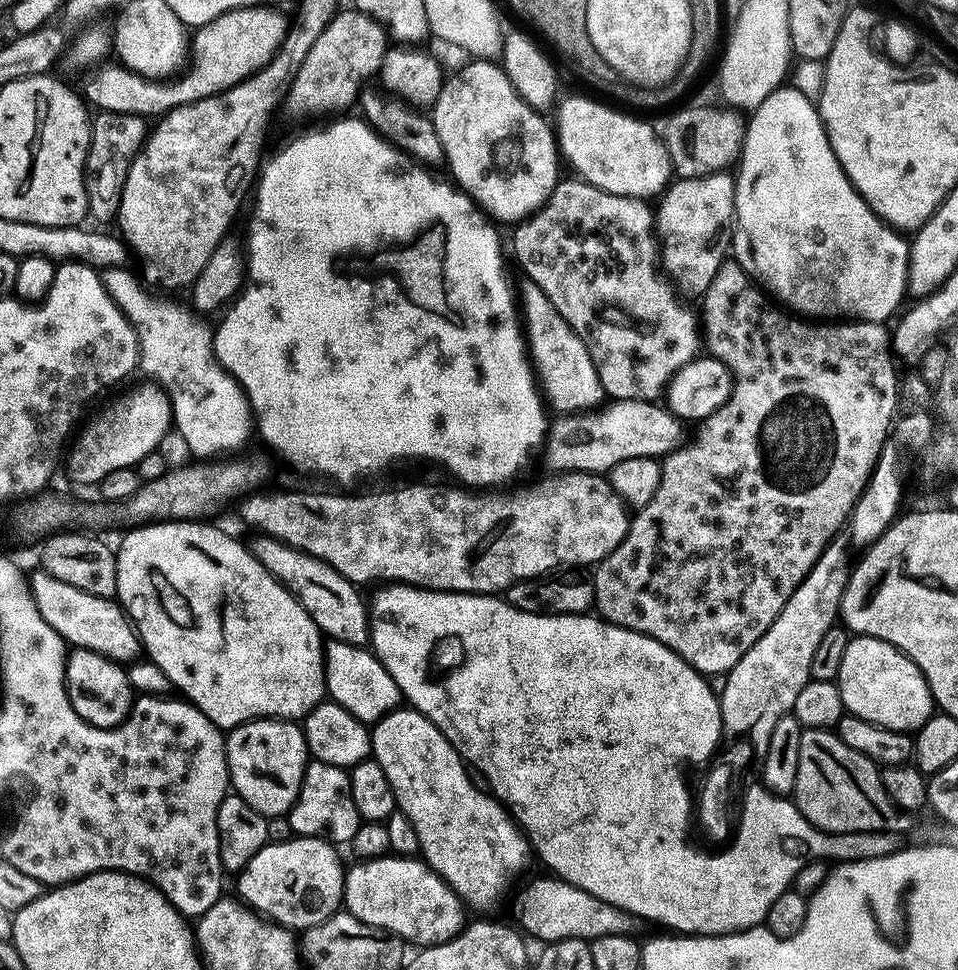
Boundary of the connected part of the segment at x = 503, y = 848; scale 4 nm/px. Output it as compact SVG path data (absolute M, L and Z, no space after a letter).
M401 706L397 708L396 711L386 714L381 720L377 720L375 724L371 725L370 735L372 738L371 755L378 762L378 766L382 766L382 770L386 770L386 778L390 778L390 786L394 790L397 809L404 812L406 818L410 818L410 826L414 826L414 834L418 834L418 842L420 843L419 855L422 857L424 863L427 864L428 867L433 868L435 872L455 890L456 895L464 901L469 909L494 907L495 904L499 902L500 895L527 870L528 859L533 859L534 856L534 849L532 845L528 843L528 837L524 835L520 825L512 819L507 807L501 804L495 796L472 783L469 769L466 767L465 761L461 760L456 748L442 735L438 730L438 726L434 726L434 722L427 720L427 718L425 718L421 712L417 712L415 708L411 706Z

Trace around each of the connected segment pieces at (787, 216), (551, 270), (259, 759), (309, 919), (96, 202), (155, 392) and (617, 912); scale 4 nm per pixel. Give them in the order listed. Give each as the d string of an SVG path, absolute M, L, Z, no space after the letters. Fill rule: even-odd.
M781 86L774 89L747 117L744 129L744 150L740 153L739 168L740 173L735 173L734 176L736 182L736 219L730 252L736 263L742 266L742 270L747 276L752 277L757 285L767 289L785 309L804 318L819 318L824 322L836 322L841 318L847 318L852 322L878 324L888 322L888 319L891 321L897 315L896 307L903 300L906 300L908 291L909 241L903 240L900 237L903 235L897 229L890 228L884 221L879 220L874 214L874 210L870 210L867 202L856 193L856 188L848 181L848 176L842 170L842 166L830 146L828 135L824 129L824 121L820 119L819 107L813 101L808 100L798 89L791 86Z
M561 179L550 194L548 203L537 210L537 212L533 212L527 220L519 221L519 223L511 229L511 232L513 231L512 252L516 255L516 260L520 263L521 270L524 271L523 275L527 277L527 279L533 280L533 282L540 287L542 294L546 294L546 298L550 298L554 310L558 310L558 314L562 314L562 318L566 318L566 322L574 330L574 334L578 334L578 338L582 338L582 342L586 346L586 350L594 362L598 378L604 387L605 397L611 398L613 401L624 399L647 400L651 402L659 401L661 396L665 393L666 387L669 384L669 380L672 379L672 376L675 375L677 370L684 367L686 363L690 363L697 355L697 317L695 320L695 318L692 317L691 310L683 308L683 306L680 305L681 297L679 295L676 295L676 297L672 294L673 289L669 287L658 271L658 242L654 237L653 209L651 207L648 209L647 206L644 205L647 203L645 203L643 199L635 196L610 194L606 190L595 188L592 184L587 184L587 182L582 179L571 179L572 180Z
M279 718L250 720L227 733L224 749L228 755L230 788L235 795L269 818L283 817L291 810L310 763L308 743L299 723Z
M315 836L270 842L237 875L237 895L250 908L289 930L313 928L341 911L344 903L346 864L335 851L339 852L329 841Z
M100 112L91 121L92 137L88 147L88 157L84 163L86 175L84 185L88 191L88 216L96 220L117 219L120 210L120 195L124 189L124 179L144 146L150 128L145 117L121 112Z
M144 382L124 392L109 408L104 408L88 425L85 423L84 444L76 444L66 456L68 476L76 484L99 485L110 470L131 468L151 452L157 451L168 428L173 427L172 403L168 394L156 382Z
M559 878L536 880L520 892L516 900L516 916L520 919L519 927L529 937L537 936L543 942L557 940L587 940L589 942L603 936L632 936L634 917L631 912L622 910L602 898L594 898L586 890L573 884L567 884Z

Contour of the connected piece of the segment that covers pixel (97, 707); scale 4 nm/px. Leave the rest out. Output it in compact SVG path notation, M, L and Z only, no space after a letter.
M72 648L68 652L68 667L64 670L64 683L68 686L68 697L74 706L76 713L88 724L93 724L96 728L116 728L127 720L132 713L134 703L134 689L125 665L123 663L106 658L94 650L85 648Z

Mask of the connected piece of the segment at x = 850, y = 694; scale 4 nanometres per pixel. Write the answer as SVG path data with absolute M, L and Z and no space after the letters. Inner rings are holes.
M853 635L842 657L838 683L845 709L883 728L912 734L934 715L934 701L919 666L884 640Z

